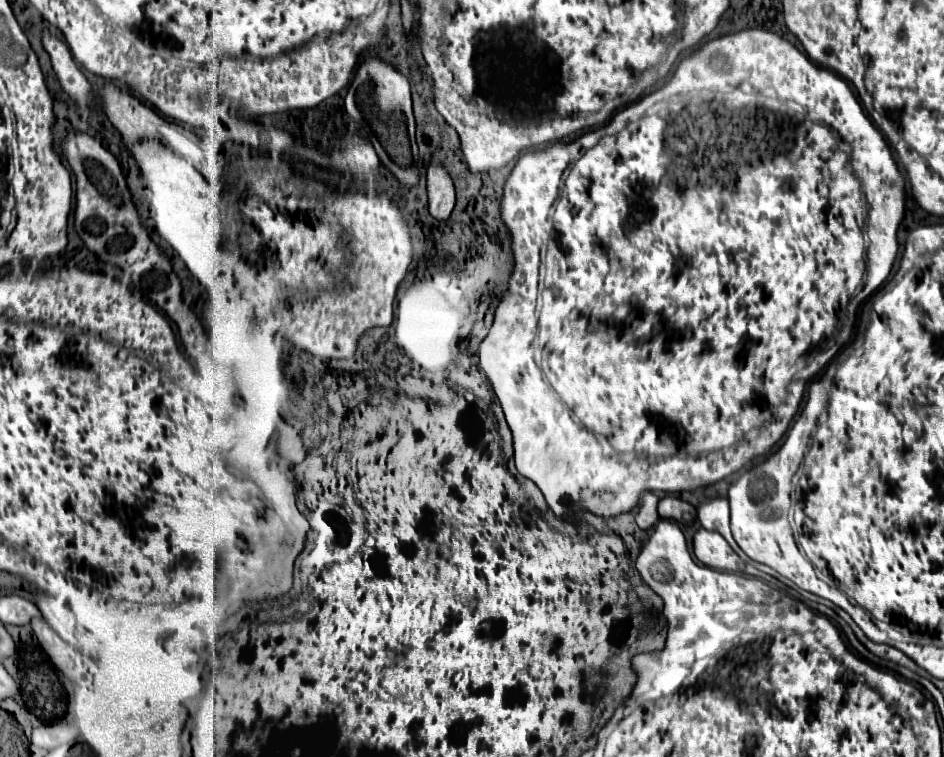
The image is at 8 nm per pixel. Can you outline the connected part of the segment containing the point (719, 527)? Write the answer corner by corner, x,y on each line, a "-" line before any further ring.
712,498
712,500
704,502
698,508
698,520
700,520
700,524
706,530
720,532
732,548
738,546
734,542
732,534
730,534
730,508
728,508
728,500
726,498

